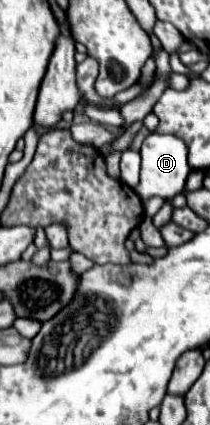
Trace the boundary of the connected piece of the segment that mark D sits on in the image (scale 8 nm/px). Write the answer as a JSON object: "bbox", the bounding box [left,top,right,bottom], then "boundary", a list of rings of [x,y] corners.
{"bbox":[135,133,189,201],"boundary":[[[149,133],[141,145],[141,183],[135,187],[135,193],[145,201],[153,195],[161,199],[173,199],[185,189],[185,179],[189,175],[187,165],[187,147],[177,135],[159,135]]]}

